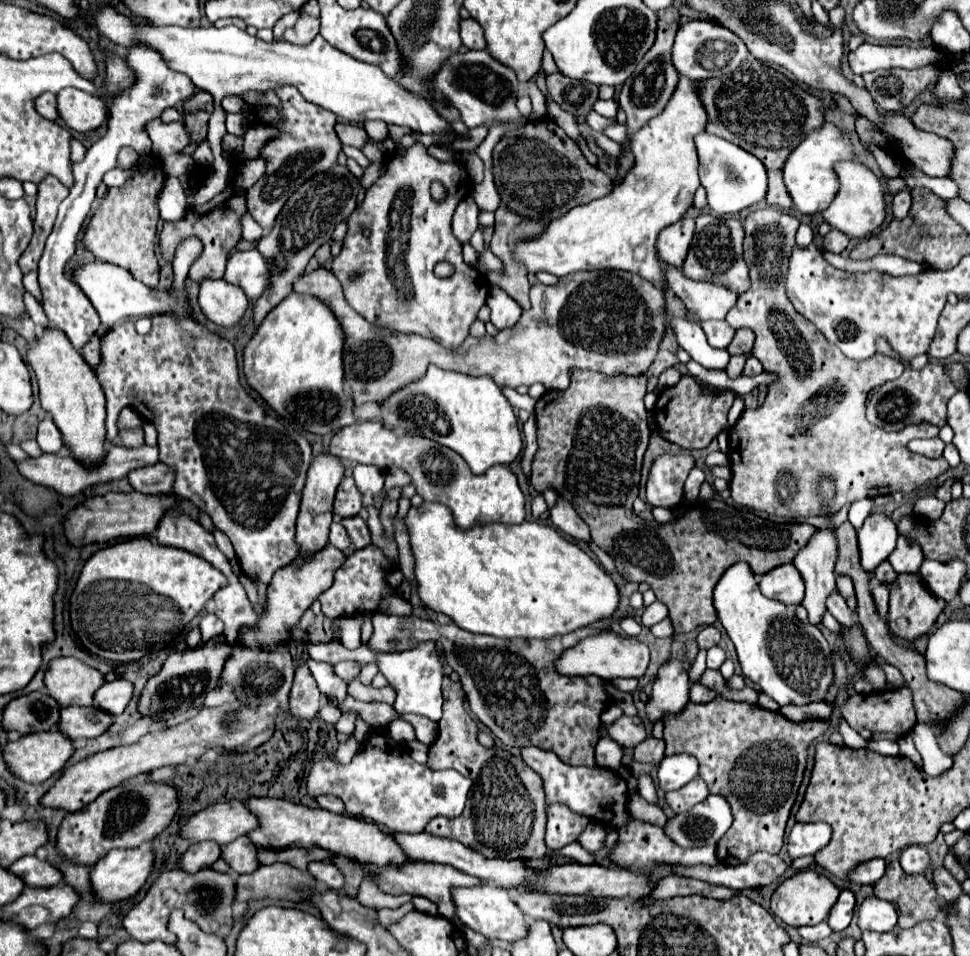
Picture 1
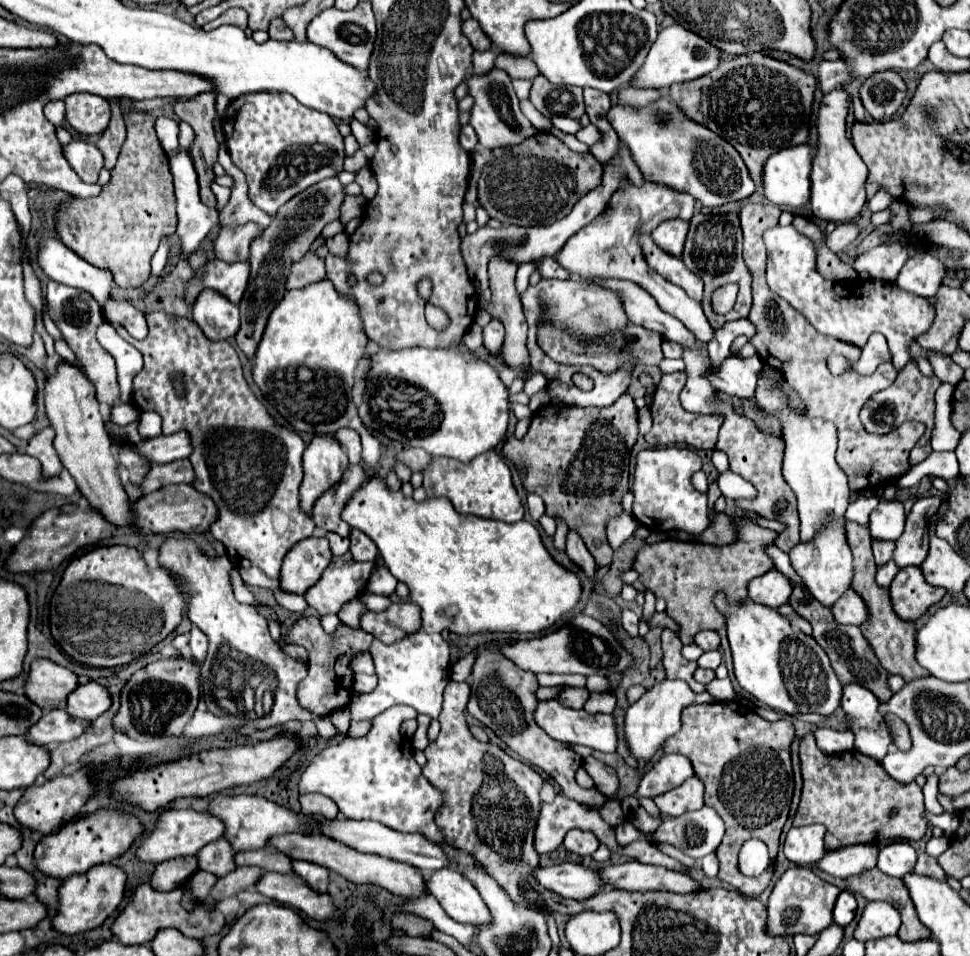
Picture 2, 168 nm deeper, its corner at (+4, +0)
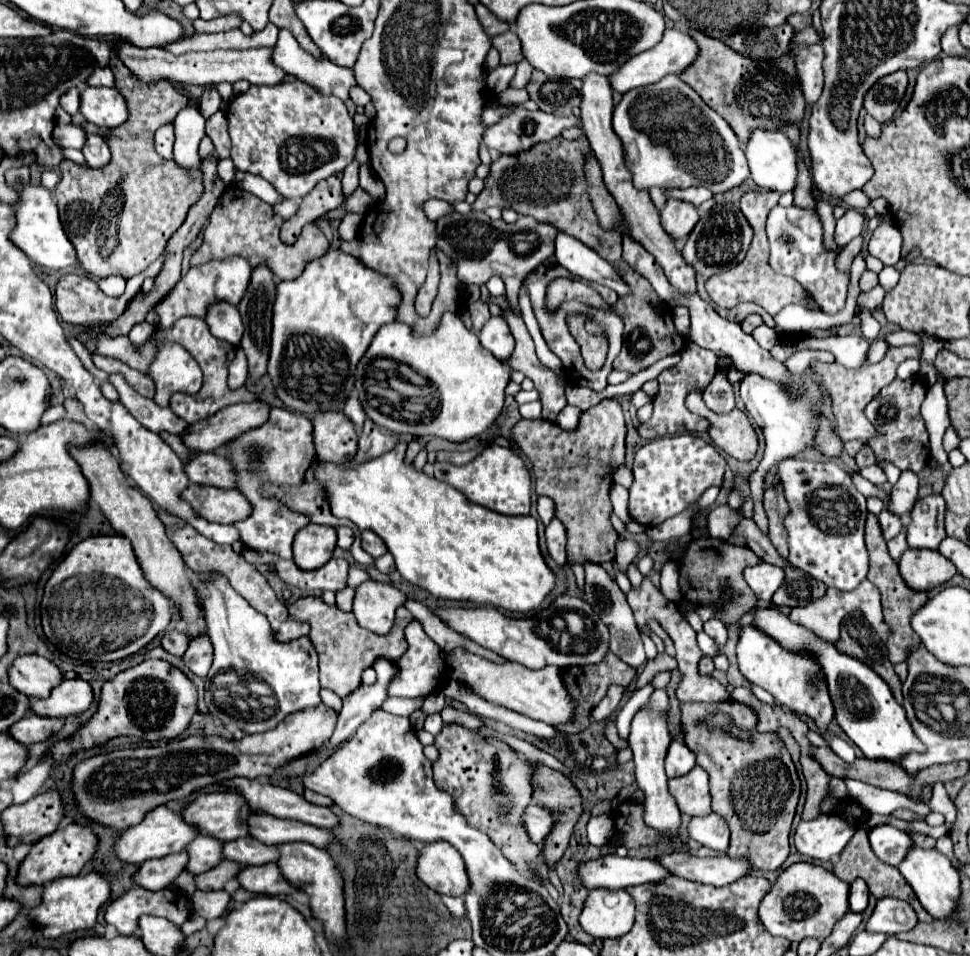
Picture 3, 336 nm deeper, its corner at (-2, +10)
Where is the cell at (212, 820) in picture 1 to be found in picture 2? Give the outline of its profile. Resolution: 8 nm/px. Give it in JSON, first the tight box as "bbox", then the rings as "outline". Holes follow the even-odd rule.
{"bbox":[137,810,225,862],"outline":[[[165,810],[155,826],[155,830],[151,834],[147,834],[139,848],[137,848],[137,858],[145,860],[145,862],[163,862],[163,860],[171,860],[177,856],[189,856],[189,854],[197,854],[205,844],[215,842],[217,838],[221,838],[225,832],[225,826],[221,824],[221,820],[217,820],[217,816],[209,816],[209,812],[197,812],[197,810]]]}

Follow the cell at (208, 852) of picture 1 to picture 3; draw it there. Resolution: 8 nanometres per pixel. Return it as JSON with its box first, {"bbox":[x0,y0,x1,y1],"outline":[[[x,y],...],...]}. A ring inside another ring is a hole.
{"bbox":[133,852,187,892],"outline":[[[187,852],[171,854],[167,858],[159,858],[159,860],[147,860],[133,874],[133,882],[135,882],[135,886],[147,888],[153,892],[163,890],[173,884],[173,880],[177,878],[179,872],[185,870],[185,864],[187,864]]]}

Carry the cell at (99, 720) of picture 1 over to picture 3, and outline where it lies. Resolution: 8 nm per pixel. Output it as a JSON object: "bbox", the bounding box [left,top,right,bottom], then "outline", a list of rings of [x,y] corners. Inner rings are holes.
{"bbox":[7,714,63,746],"outline":[[[29,714],[27,718],[15,722],[15,726],[11,726],[11,730],[7,732],[23,746],[31,746],[35,742],[49,740],[55,732],[61,730],[61,726],[63,726],[63,718],[41,718],[41,716]]]}

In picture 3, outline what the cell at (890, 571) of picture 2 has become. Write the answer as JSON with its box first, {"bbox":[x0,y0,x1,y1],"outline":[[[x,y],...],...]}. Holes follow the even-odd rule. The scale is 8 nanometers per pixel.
{"bbox":[887,532,907,560],"outline":[[[901,532],[901,534],[899,534],[899,536],[895,536],[891,542],[887,542],[887,546],[889,546],[889,554],[891,554],[891,558],[893,558],[893,560],[897,560],[897,558],[907,550],[905,534]]]}

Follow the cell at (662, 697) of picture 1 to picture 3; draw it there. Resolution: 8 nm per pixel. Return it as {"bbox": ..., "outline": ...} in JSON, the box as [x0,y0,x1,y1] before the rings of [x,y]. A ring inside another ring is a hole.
{"bbox":[629,690,689,852],"outline":[[[655,690],[649,698],[649,702],[645,704],[645,708],[641,708],[633,722],[631,722],[631,736],[629,736],[629,746],[635,754],[635,782],[639,786],[639,790],[645,794],[645,802],[643,802],[643,820],[649,828],[657,830],[665,842],[675,850],[675,852],[689,852],[685,840],[681,838],[681,812],[673,800],[673,796],[667,790],[667,776],[663,770],[663,760],[671,742],[669,730],[667,730],[667,720],[665,714],[669,710],[669,696],[665,690]]]}

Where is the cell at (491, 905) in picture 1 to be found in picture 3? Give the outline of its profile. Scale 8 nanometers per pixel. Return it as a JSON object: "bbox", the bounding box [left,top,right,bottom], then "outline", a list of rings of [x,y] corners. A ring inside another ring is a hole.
{"bbox":[415,842,469,896],"outline":[[[429,842],[419,850],[419,858],[417,858],[417,868],[415,874],[419,874],[419,880],[429,886],[431,890],[439,892],[439,894],[447,894],[447,896],[463,896],[465,890],[469,888],[469,880],[467,880],[467,872],[463,866],[463,858],[461,854],[449,846],[447,842]]]}

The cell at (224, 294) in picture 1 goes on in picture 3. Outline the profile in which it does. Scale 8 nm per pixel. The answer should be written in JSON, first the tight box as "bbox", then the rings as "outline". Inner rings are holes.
{"bbox":[207,302,243,346],"outline":[[[227,302],[213,304],[207,312],[207,326],[211,334],[223,342],[229,342],[233,346],[239,346],[243,336],[243,322],[239,316],[239,310]]]}

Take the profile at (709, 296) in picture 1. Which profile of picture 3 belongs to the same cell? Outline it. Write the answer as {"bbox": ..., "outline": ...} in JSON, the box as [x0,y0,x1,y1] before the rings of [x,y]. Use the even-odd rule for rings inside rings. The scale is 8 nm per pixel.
{"bbox":[581,74,695,294],"outline":[[[587,74],[587,78],[583,78],[583,90],[581,90],[581,118],[583,118],[585,136],[591,144],[597,160],[601,162],[605,186],[615,196],[617,204],[621,206],[629,234],[637,242],[641,242],[647,252],[651,252],[655,256],[655,260],[661,264],[671,286],[675,286],[681,294],[693,294],[695,292],[695,270],[683,262],[683,256],[675,248],[673,238],[665,234],[665,230],[659,222],[659,212],[655,210],[649,194],[643,190],[635,190],[635,186],[631,182],[631,172],[627,170],[625,160],[623,160],[621,140],[617,138],[617,134],[613,132],[613,126],[611,126],[611,114],[613,114],[613,98],[611,98],[609,78],[601,76],[601,74]]]}

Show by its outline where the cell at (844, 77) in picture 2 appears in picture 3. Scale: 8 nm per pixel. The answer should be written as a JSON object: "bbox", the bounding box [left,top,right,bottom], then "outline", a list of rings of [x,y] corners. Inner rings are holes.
{"bbox":[795,44,823,104],"outline":[[[821,44],[799,46],[795,50],[795,68],[799,74],[799,84],[805,94],[807,104],[815,104],[823,90],[823,48]]]}

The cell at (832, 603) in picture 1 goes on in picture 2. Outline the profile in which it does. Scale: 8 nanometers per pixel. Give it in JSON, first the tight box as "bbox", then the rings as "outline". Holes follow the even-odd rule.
{"bbox":[789,520,853,608],"outline":[[[835,520],[833,524],[823,528],[811,542],[805,542],[805,544],[799,542],[789,552],[789,558],[797,574],[803,578],[803,582],[811,590],[811,594],[827,608],[831,608],[839,600],[839,596],[849,588],[851,576],[853,576],[853,560],[851,560],[851,550],[847,546],[847,540],[845,540],[845,530],[843,530],[841,520]]]}

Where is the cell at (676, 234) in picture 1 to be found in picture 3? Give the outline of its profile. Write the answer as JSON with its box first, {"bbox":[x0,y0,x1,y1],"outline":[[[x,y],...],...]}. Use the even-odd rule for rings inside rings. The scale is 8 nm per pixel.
{"bbox":[661,198,699,238],"outline":[[[669,198],[661,210],[661,226],[671,238],[687,238],[695,224],[699,222],[697,208],[683,200]]]}

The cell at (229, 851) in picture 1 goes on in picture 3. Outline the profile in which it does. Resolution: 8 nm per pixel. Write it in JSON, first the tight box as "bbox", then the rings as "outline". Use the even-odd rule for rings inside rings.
{"bbox":[185,834,223,876],"outline":[[[197,834],[185,852],[189,854],[189,862],[187,862],[185,870],[195,876],[207,872],[209,868],[217,866],[223,860],[223,844],[211,836],[203,836],[203,834]]]}

